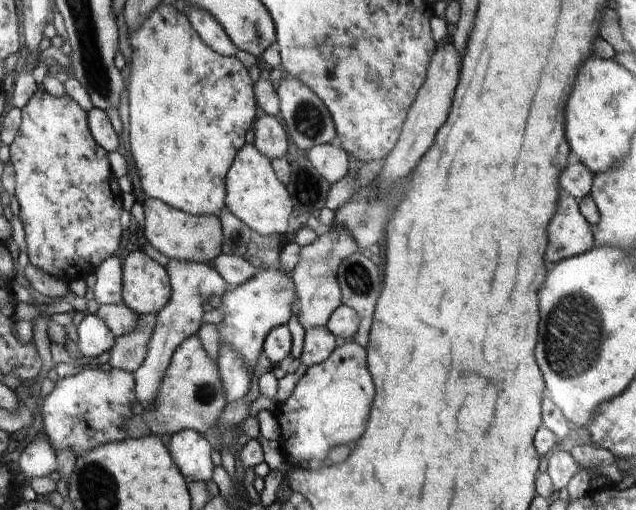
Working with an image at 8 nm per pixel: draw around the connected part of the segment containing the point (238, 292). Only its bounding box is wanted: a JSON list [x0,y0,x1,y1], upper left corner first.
[218,268,296,368]

